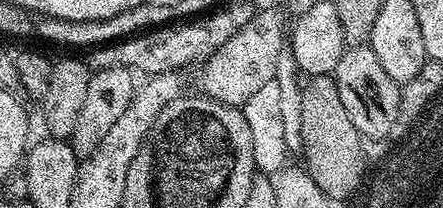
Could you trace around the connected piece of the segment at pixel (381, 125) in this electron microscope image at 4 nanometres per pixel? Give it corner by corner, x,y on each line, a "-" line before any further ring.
368,45
346,47
339,57
339,65
331,74
335,85
339,85
339,101
343,101
351,121
355,121
355,129
359,129
359,133
368,132
369,135
382,135
382,132
388,131
393,117
400,113
402,88
391,77
387,77
373,48

